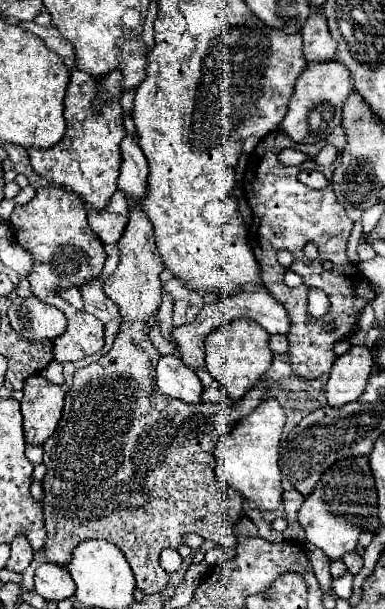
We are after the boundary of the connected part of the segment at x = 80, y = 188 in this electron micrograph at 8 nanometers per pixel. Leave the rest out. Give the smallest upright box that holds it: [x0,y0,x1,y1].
[28,68,124,210]

